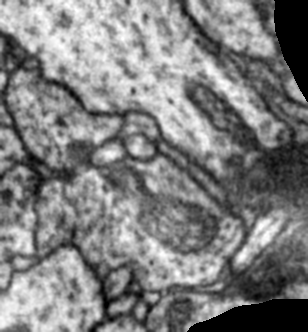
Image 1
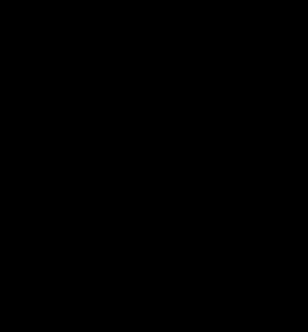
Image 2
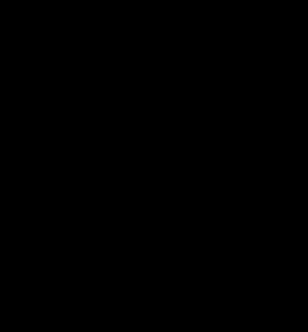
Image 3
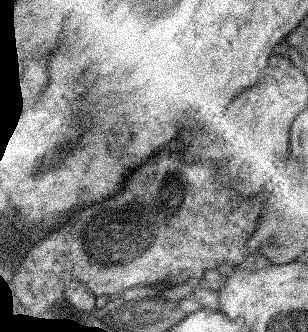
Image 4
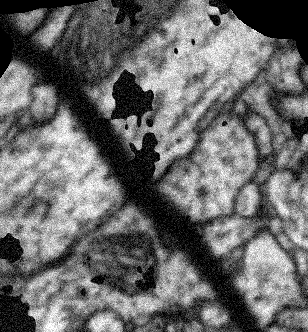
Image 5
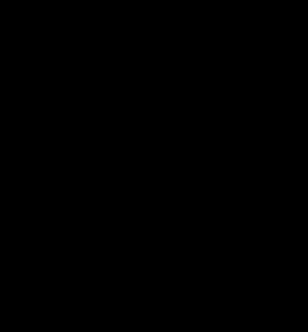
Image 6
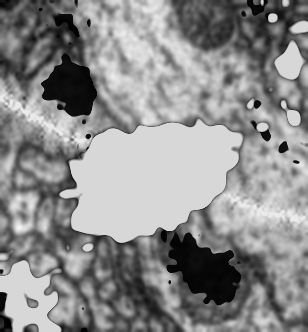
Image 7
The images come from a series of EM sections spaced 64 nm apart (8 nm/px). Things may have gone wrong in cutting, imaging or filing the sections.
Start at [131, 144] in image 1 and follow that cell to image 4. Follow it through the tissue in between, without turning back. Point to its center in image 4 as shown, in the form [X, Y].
[198, 149]

